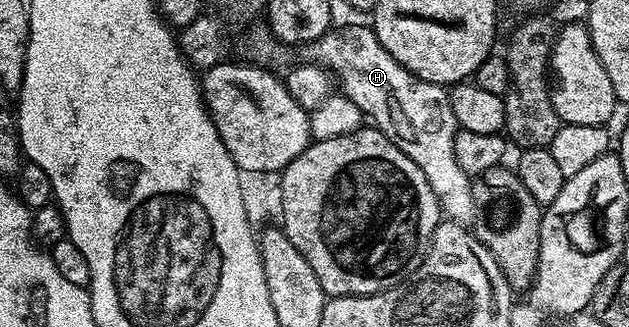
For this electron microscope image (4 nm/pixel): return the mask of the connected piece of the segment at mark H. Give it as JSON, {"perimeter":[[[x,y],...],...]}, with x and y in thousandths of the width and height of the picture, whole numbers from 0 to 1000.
{"perimeter":[[[590,76],[536,80],[525,86],[506,122],[490,131],[480,153],[482,187],[498,190],[501,202],[514,202],[523,217],[537,254],[539,284],[548,287],[563,318],[569,318],[574,352],[590,367],[598,394],[625,434],[634,459],[645,465],[665,514],[671,514],[671,538],[677,538],[677,563],[690,587],[690,599],[700,609],[700,639],[714,670],[738,673],[750,651],[750,563],[747,538],[728,514],[722,489],[722,416],[728,394],[725,358],[715,330],[712,306],[714,278],[707,266],[671,245],[658,232],[601,122],[596,92]]]}

